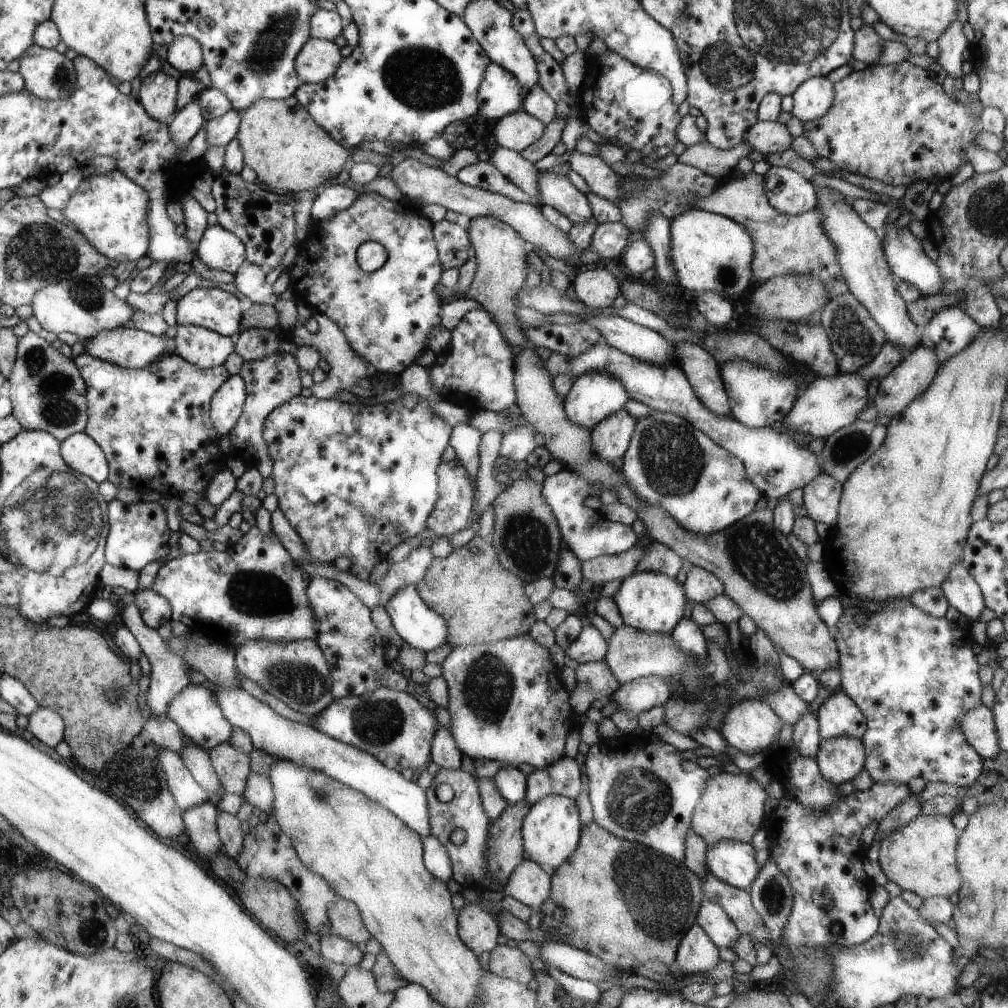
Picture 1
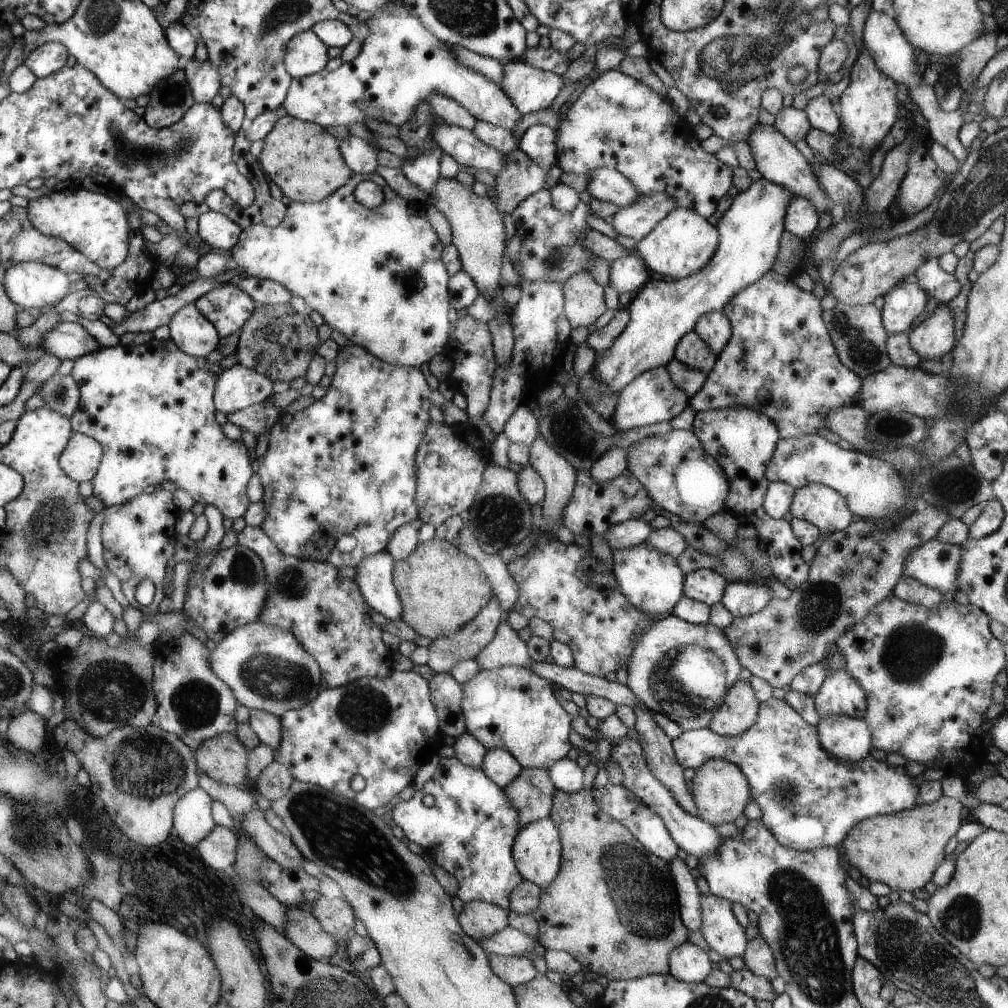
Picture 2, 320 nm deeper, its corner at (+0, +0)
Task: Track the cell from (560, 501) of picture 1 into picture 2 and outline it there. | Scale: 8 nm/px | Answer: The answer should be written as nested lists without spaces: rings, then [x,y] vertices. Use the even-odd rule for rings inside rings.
[[[644,518],[630,519],[614,525],[605,532],[606,540],[612,549],[623,549],[647,542],[647,536],[654,530],[650,521]]]

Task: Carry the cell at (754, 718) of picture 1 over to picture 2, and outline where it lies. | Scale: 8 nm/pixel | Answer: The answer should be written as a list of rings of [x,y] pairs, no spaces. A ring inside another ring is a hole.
[[[738,680],[728,689],[708,728],[724,737],[746,733],[757,721],[760,705],[749,681]]]

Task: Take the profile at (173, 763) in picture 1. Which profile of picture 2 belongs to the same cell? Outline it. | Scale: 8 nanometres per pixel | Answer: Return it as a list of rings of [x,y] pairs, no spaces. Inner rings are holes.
[[[200,786],[180,797],[174,810],[174,836],[188,846],[198,846],[217,825],[210,810],[212,800]]]

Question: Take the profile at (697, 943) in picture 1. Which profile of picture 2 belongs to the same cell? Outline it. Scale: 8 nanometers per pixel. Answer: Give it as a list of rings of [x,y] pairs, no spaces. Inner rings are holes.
[[[687,941],[677,946],[670,958],[670,974],[685,983],[706,981],[712,970],[712,962],[702,948]]]

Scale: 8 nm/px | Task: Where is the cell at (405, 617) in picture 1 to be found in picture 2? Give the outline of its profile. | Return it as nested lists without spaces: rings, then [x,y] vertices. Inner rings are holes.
[[[388,551],[356,565],[355,581],[370,608],[388,620],[401,620],[403,604],[394,582],[395,559]]]

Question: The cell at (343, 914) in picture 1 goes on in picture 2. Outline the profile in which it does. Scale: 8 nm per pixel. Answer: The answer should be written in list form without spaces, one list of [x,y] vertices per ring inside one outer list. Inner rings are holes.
[[[322,895],[312,904],[311,913],[315,915],[328,934],[340,940],[346,940],[354,928],[356,920],[354,908],[348,906],[342,898],[329,898]]]

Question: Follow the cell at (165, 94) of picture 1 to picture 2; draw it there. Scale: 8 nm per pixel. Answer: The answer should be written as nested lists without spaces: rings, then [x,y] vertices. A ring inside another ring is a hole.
[[[182,66],[180,70],[163,78],[149,96],[144,118],[148,126],[156,129],[174,125],[195,104],[190,82]]]

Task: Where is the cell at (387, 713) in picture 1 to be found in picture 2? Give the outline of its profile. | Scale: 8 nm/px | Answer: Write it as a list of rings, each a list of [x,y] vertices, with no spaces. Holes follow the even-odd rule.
[[[393,670],[385,677],[362,677],[344,686],[322,688],[319,696],[299,709],[280,716],[281,747],[273,757],[289,768],[296,781],[312,783],[332,794],[352,799],[368,810],[386,806],[402,788],[413,784],[422,764],[438,754],[444,745],[439,718],[431,701],[429,682],[414,671]],[[353,776],[362,776],[366,786],[355,792],[350,785]]]

